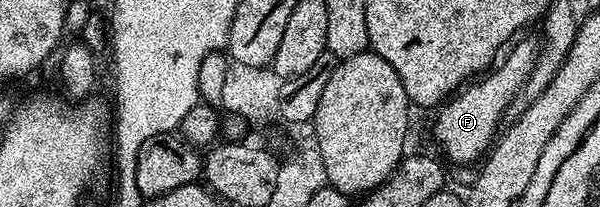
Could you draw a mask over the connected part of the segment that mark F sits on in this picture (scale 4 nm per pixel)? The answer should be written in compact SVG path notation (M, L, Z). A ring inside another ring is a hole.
M517 40L507 50L508 58L504 62L502 62L503 60L499 62L500 69L493 68L491 71L485 72L479 79L465 84L459 92L449 97L435 110L435 113L437 112L436 122L432 125L432 133L450 160L464 165L467 161L476 159L478 161L489 150L500 115L516 91L518 93L523 88L528 73L536 62L537 42L523 40Z

